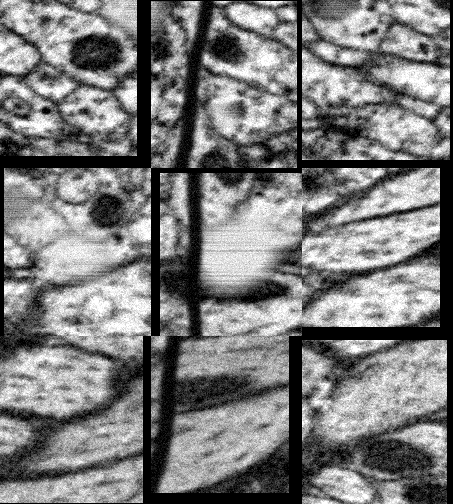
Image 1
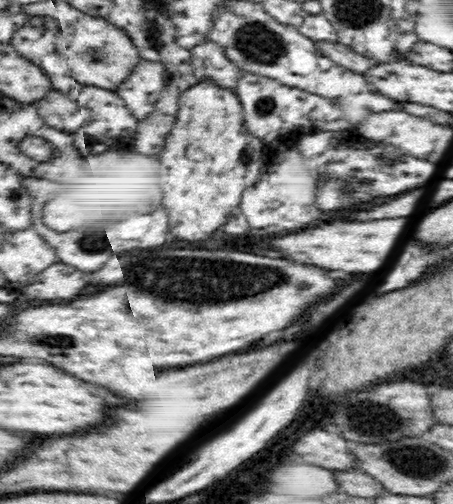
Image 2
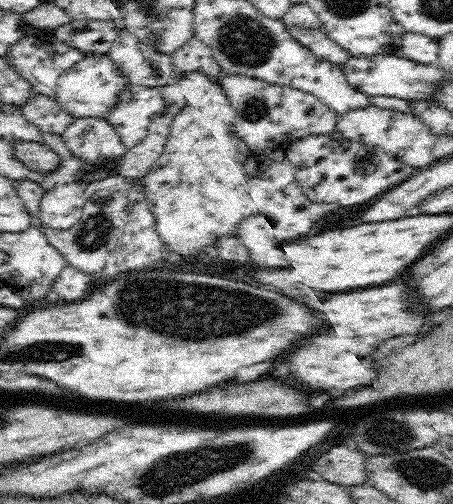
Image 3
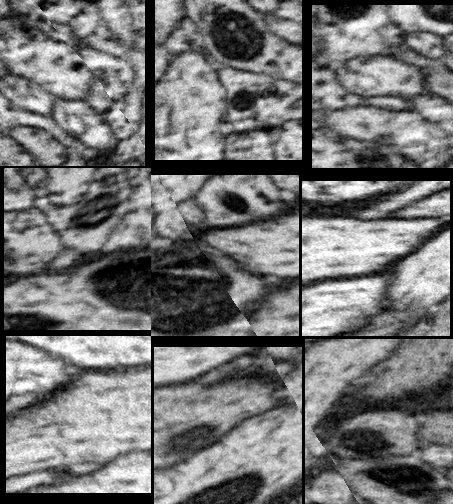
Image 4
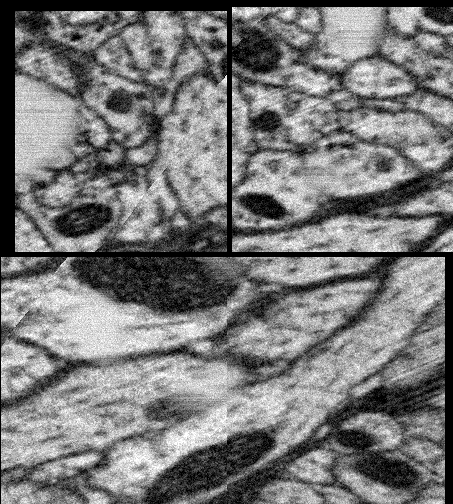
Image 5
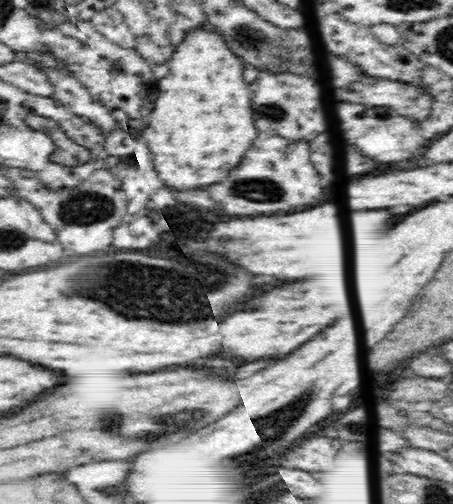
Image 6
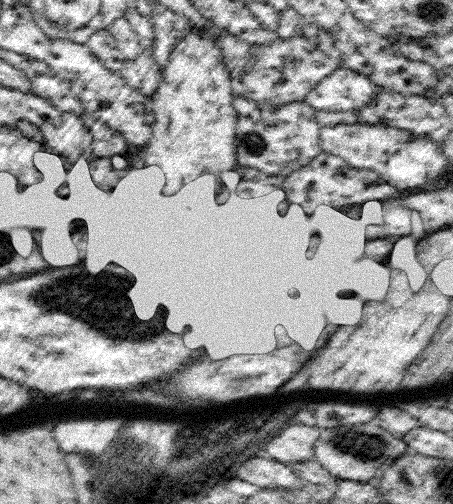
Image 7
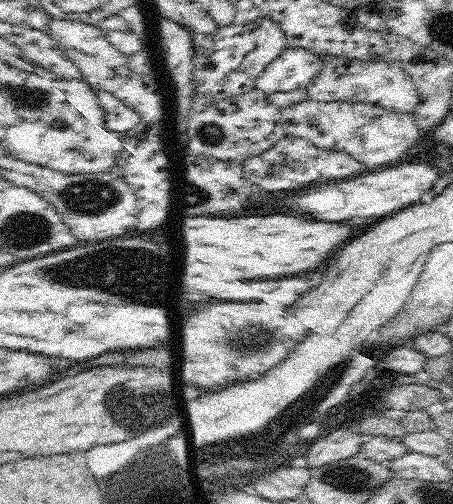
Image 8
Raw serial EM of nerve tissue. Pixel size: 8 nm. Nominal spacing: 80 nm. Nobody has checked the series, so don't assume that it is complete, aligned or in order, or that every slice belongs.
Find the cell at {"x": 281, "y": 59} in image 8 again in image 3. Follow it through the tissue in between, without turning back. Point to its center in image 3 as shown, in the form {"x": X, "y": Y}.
{"x": 391, "y": 76}

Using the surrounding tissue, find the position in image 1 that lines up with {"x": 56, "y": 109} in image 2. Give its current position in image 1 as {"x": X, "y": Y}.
{"x": 39, "y": 74}

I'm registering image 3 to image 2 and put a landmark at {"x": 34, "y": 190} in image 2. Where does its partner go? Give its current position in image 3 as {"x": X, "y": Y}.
{"x": 32, "y": 192}

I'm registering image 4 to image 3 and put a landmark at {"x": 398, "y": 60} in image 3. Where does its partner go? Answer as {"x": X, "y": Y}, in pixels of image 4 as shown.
{"x": 407, "y": 61}

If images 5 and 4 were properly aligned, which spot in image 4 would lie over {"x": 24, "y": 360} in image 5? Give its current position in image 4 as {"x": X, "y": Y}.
{"x": 20, "y": 364}

